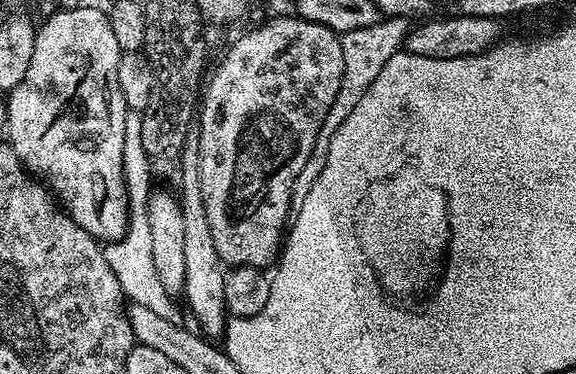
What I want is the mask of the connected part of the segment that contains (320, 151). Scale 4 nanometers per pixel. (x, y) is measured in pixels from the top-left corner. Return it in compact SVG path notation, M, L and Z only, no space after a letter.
M385 17L378 20L375 25L342 32L340 48L343 54L343 80L340 82L339 93L335 95L331 109L328 110L327 117L324 118L323 125L319 129L319 137L315 141L311 157L307 157L307 165L303 165L299 177L295 177L294 200L299 201L307 193L311 193L311 185L315 185L319 173L323 173L323 165L327 165L327 153L331 149L331 137L335 137L336 130L339 129L340 125L343 125L348 114L358 105L360 97L363 97L363 93L370 87L372 81L375 81L375 77L379 75L379 70L383 69L383 65L393 55L398 54L398 51L404 46L405 38L412 28L412 20L408 17Z

